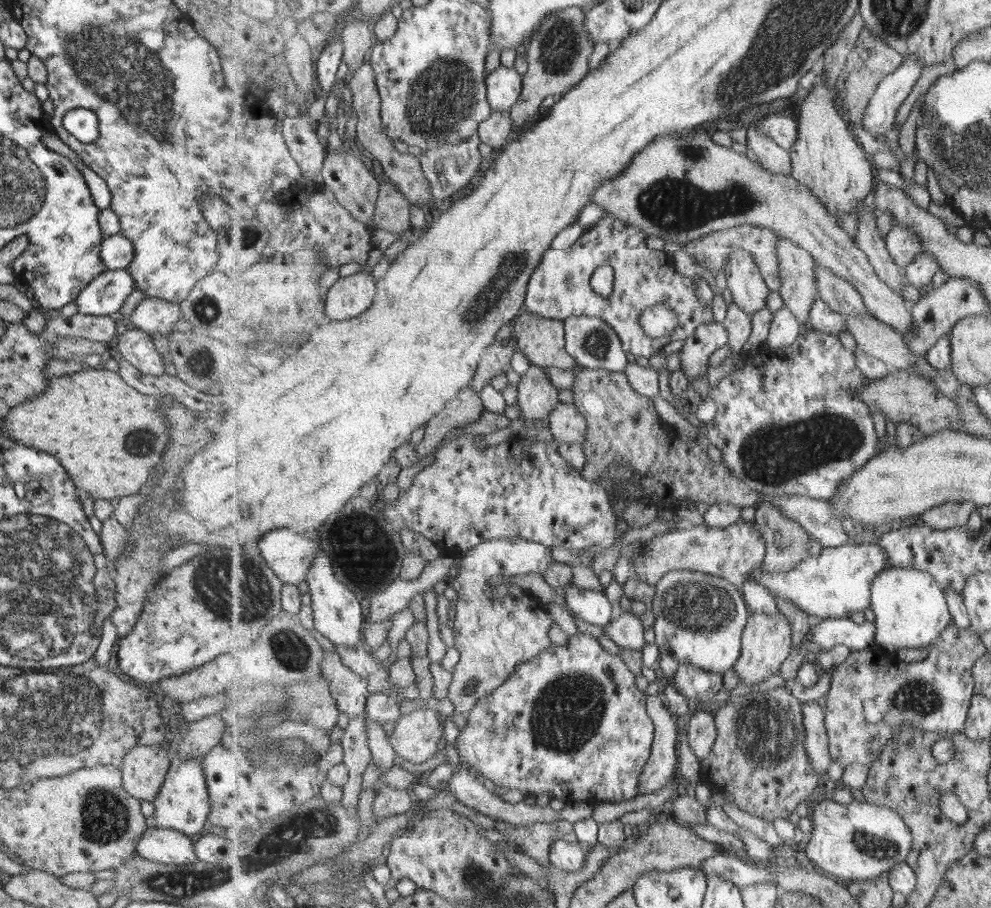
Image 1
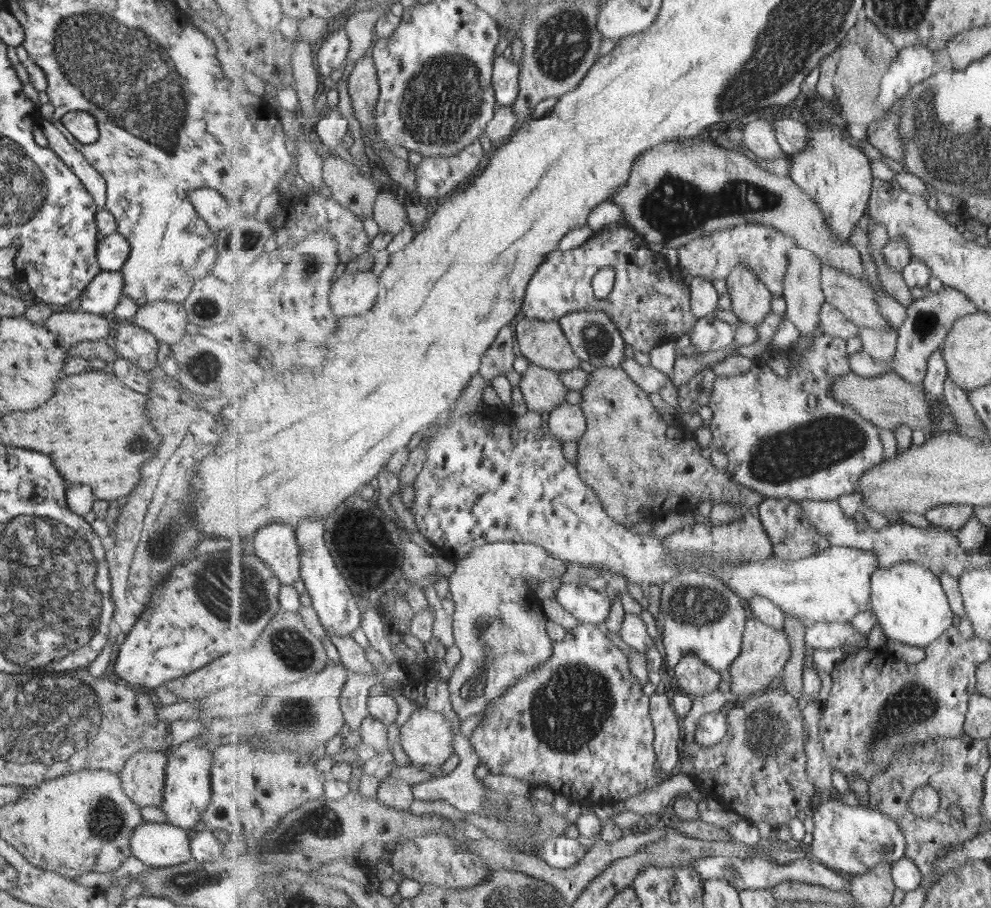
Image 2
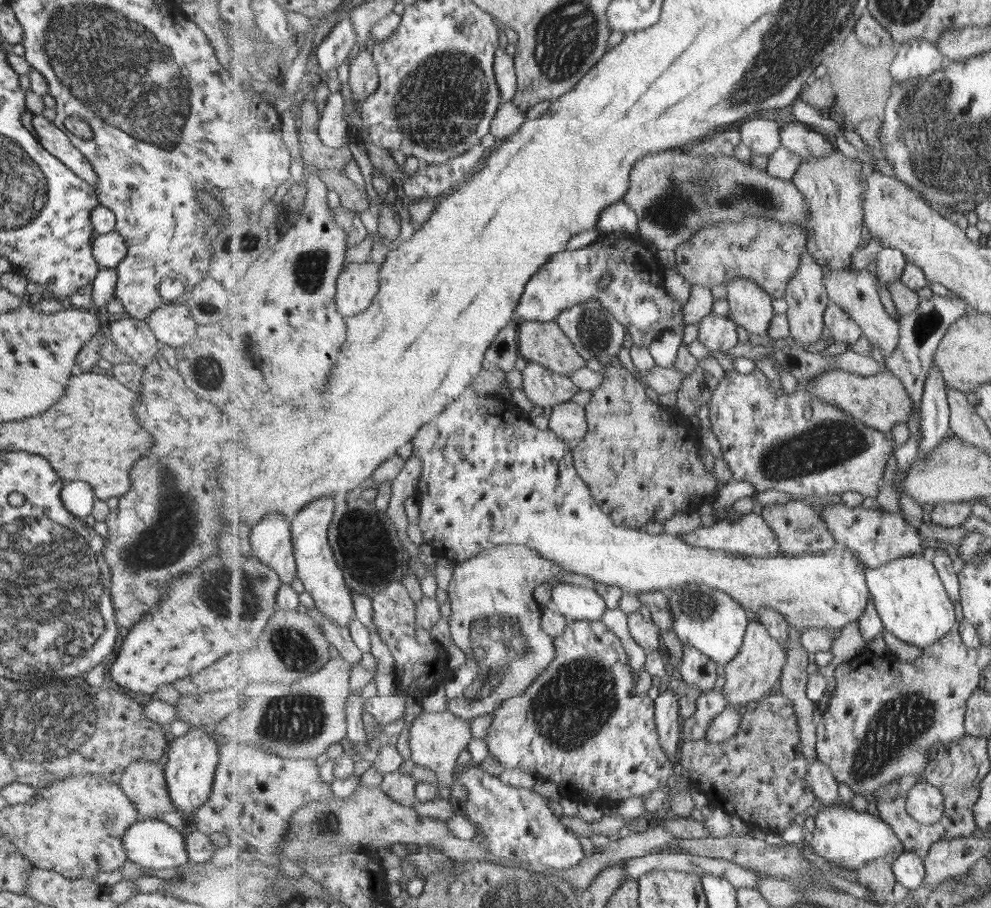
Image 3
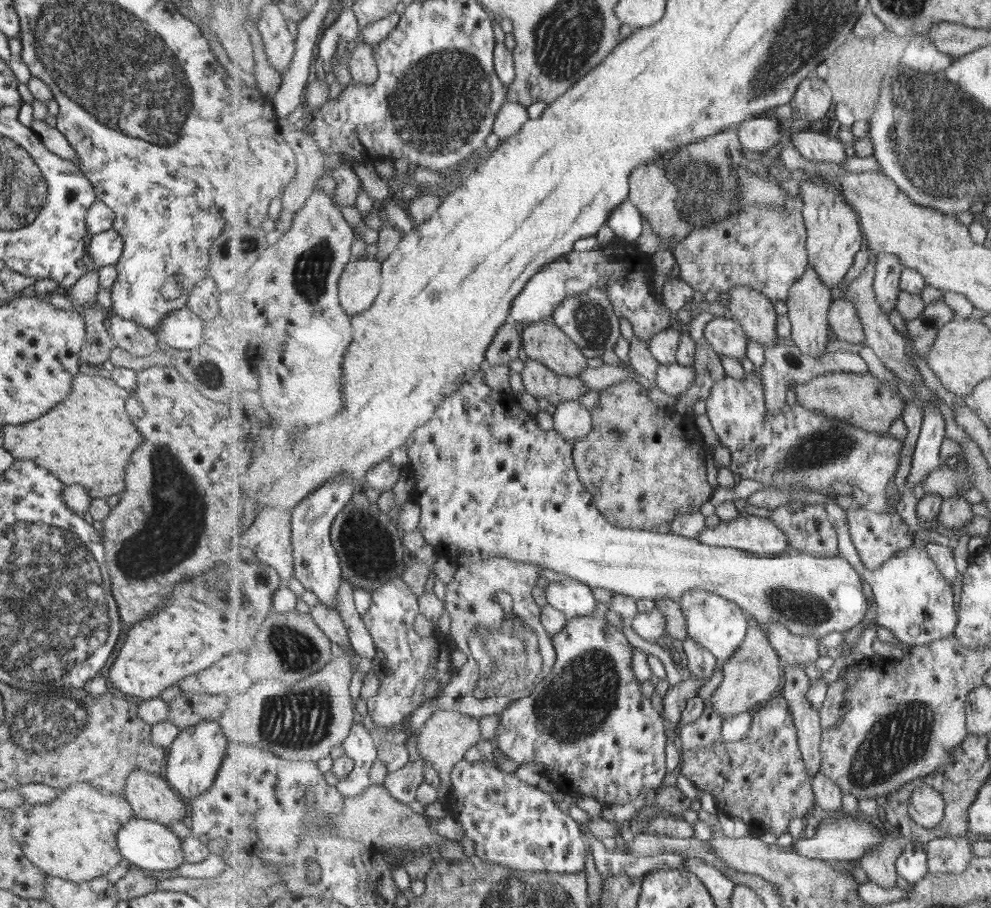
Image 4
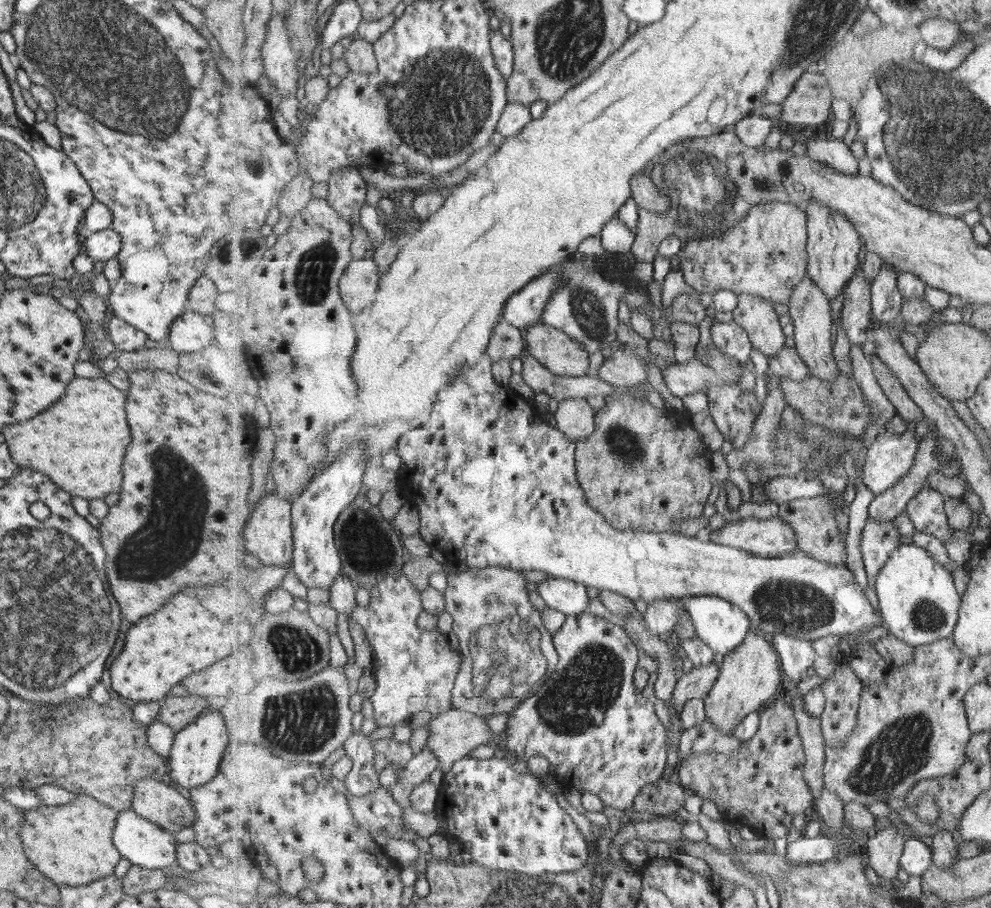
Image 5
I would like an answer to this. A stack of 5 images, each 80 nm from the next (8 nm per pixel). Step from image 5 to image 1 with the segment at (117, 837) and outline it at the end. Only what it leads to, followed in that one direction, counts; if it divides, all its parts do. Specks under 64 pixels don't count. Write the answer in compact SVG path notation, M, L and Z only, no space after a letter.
M147 826L136 840L134 850L145 860L159 864L185 865L197 862L193 838L170 828Z

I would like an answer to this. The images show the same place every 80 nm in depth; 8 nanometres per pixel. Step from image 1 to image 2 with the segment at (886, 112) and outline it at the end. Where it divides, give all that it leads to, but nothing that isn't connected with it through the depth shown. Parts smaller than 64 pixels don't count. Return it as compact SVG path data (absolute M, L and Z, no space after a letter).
M909 46L899 52L899 58L889 68L881 86L881 110L891 110L907 92L907 82L911 86L929 78L936 71L935 54L929 46Z

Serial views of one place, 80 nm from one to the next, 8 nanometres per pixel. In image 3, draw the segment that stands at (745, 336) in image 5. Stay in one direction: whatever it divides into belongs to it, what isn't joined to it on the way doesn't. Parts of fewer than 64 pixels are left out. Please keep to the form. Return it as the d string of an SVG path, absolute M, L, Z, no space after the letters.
M715 313L708 314L700 323L698 339L707 349L716 353L718 351L729 352L739 344L739 334L734 319L729 316L718 316Z

